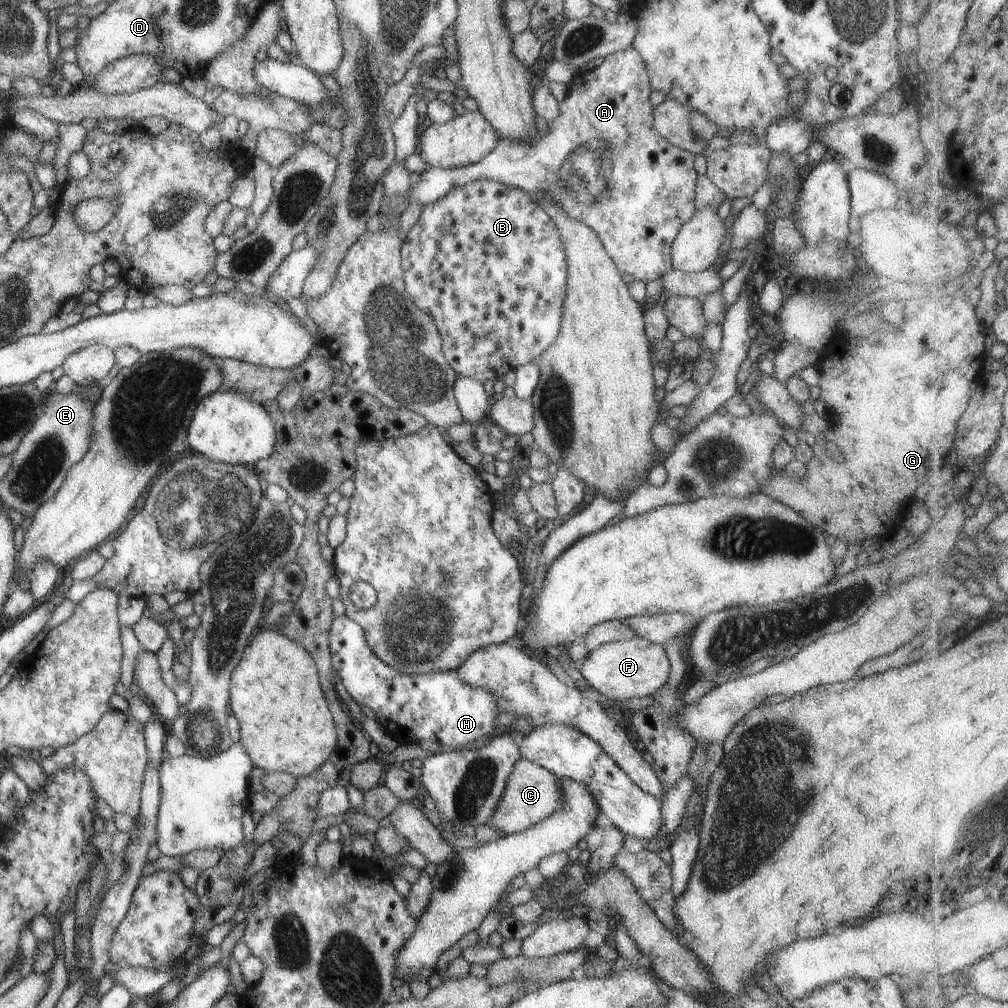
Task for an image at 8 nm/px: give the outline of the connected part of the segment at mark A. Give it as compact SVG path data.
M632 46L622 52L608 54L602 64L592 70L581 71L568 87L565 99L559 102L558 116L548 122L548 134L539 133L538 136L530 136L528 140L510 140L498 135L494 150L478 164L451 169L427 167L425 172L420 173L420 181L408 188L406 202L398 206L388 204L388 208L379 210L379 218L396 218L412 202L423 208L446 196L451 188L458 188L480 178L490 178L508 187L522 189L533 197L548 194L554 204L562 208L562 212L574 220L580 220L598 234L600 242L621 274L626 272L645 283L664 276L673 269L672 243L682 224L686 224L696 211L695 155L670 144L654 128L654 108L650 104L650 93L653 90L648 70L642 56Z

